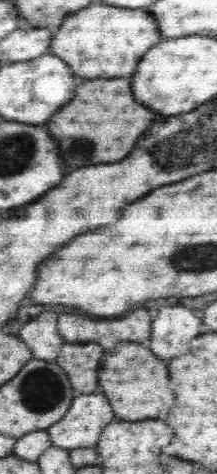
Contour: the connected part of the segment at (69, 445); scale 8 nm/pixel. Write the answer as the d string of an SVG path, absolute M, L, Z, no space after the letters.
M105 395L74 397L65 417L46 428L55 448L73 450L94 447L101 431L113 421L113 409Z

